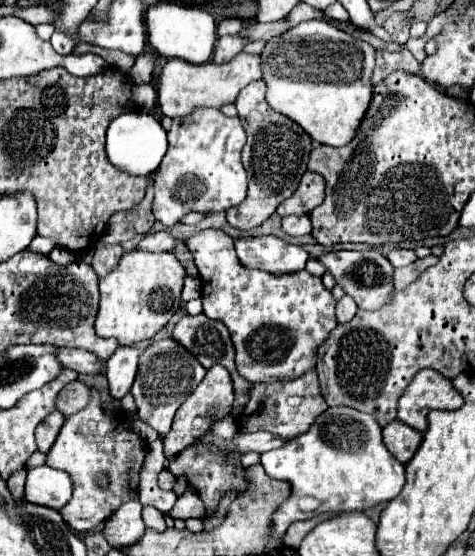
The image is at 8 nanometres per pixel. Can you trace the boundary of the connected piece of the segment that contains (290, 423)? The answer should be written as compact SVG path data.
M307 371L295 381L277 381L277 383L255 383L251 389L249 403L241 413L241 429L243 431L269 431L279 437L297 437L305 433L315 419L327 409L327 403L319 391L317 371Z

